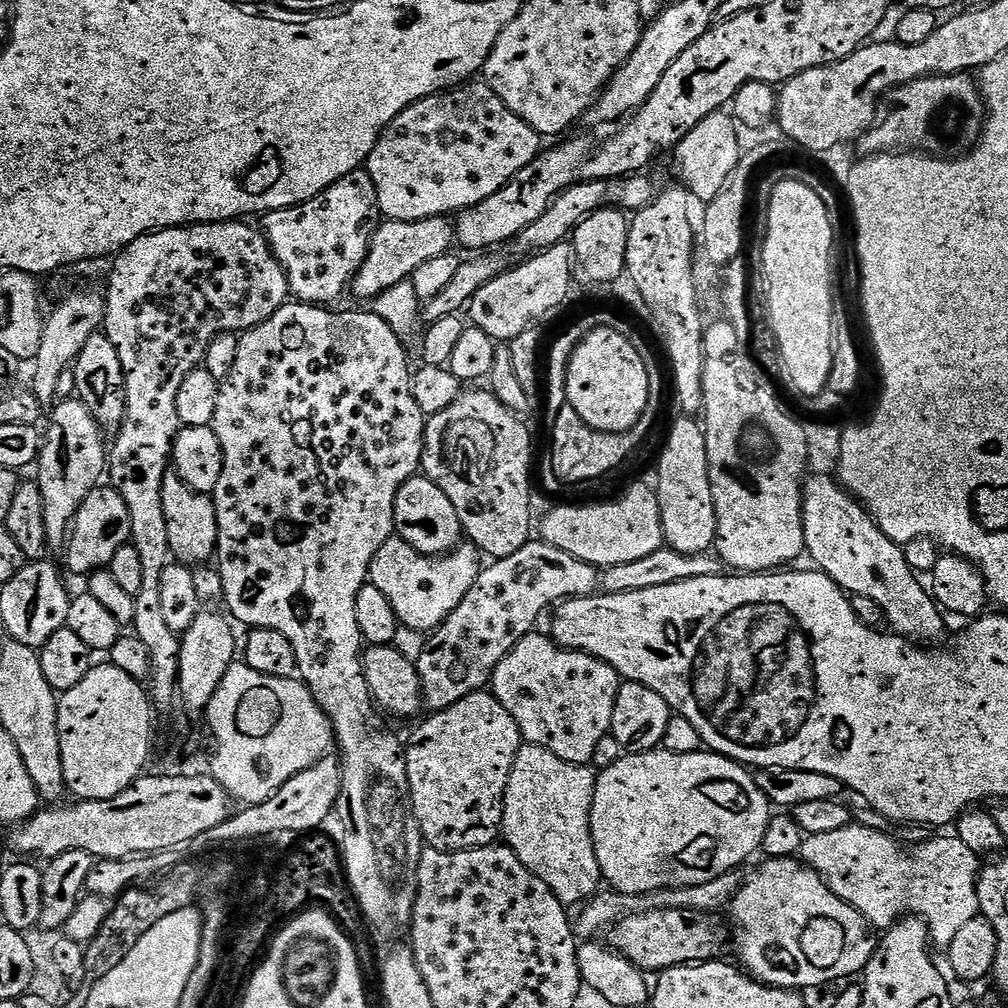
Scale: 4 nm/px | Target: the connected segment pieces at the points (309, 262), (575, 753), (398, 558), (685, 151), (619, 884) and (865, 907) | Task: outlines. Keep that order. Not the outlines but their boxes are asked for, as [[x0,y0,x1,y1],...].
[[262,170,379,306],[490,630,622,765],[370,538,482,634],[674,110,742,202],[592,750,770,895],[798,822,982,946]]

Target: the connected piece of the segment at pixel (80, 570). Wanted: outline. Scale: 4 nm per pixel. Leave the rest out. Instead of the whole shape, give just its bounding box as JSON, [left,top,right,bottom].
[68,486,132,578]

